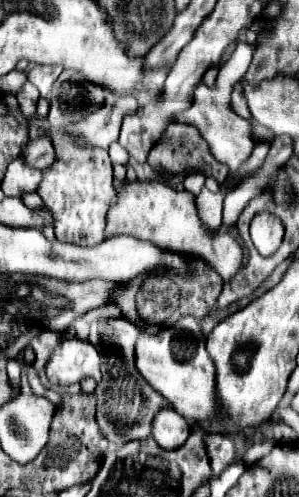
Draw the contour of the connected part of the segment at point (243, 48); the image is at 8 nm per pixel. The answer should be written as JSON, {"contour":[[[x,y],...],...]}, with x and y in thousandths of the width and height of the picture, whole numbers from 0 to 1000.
{"contour":[[[803,85],[783,101],[783,113],[736,137],[736,149],[729,149],[729,161],[722,161],[719,175],[696,177],[682,169],[662,169],[662,177],[649,181],[649,209],[635,221],[609,225],[589,233],[589,245],[615,245],[615,249],[649,249],[669,270],[682,274],[682,282],[696,286],[716,318],[742,330],[763,334],[769,358],[783,358],[783,366],[763,366],[756,370],[759,386],[776,386],[816,358],[796,358],[789,346],[796,346],[796,334],[809,326],[823,326],[856,294],[856,282],[843,278],[843,262],[836,262],[836,245],[803,237],[789,225],[776,225],[769,217],[769,229],[763,229],[763,215],[773,207],[773,185],[779,173],[823,149],[829,133],[836,133],[836,121],[849,117],[849,105],[863,97],[863,85]]]}

